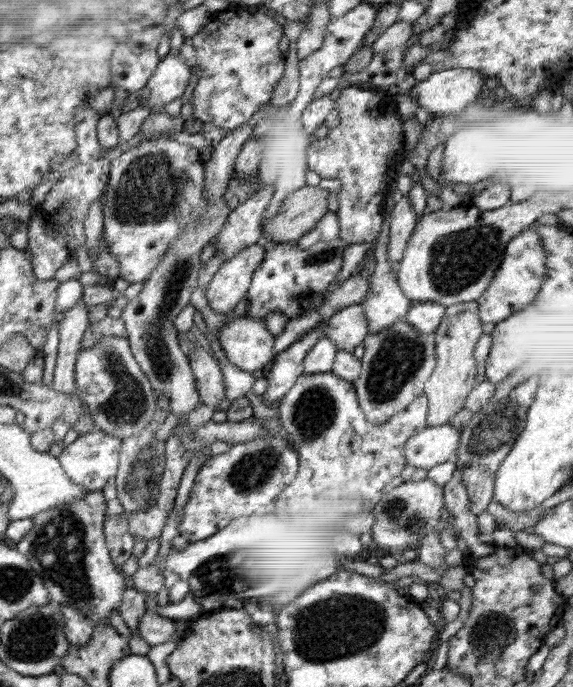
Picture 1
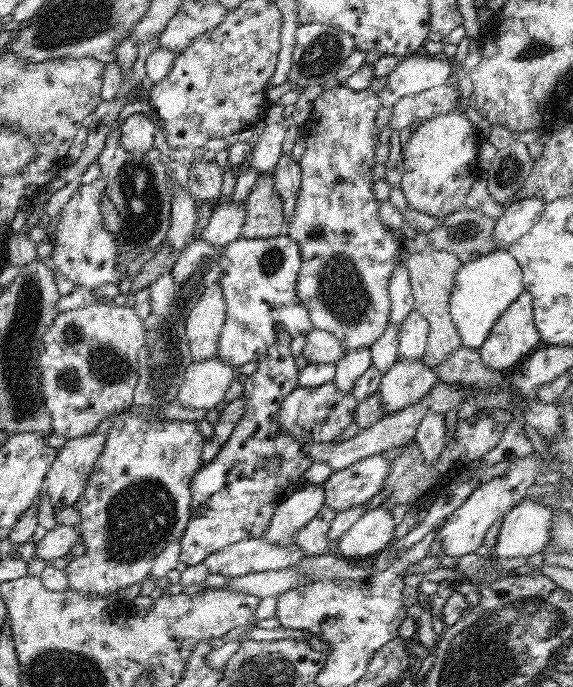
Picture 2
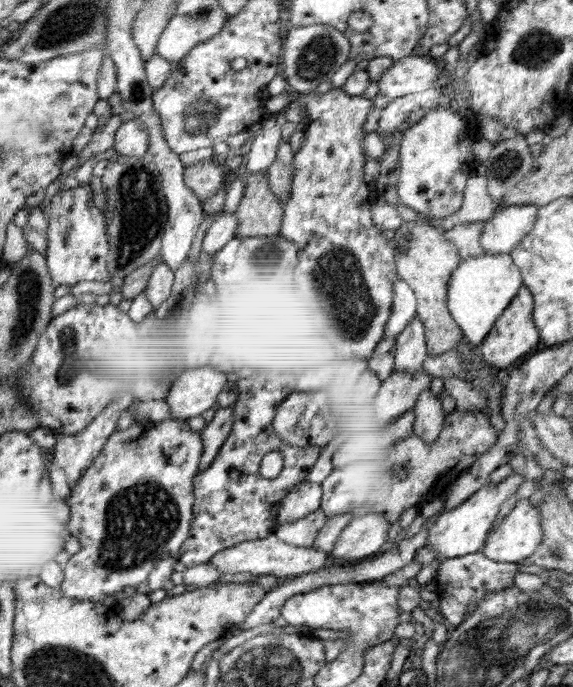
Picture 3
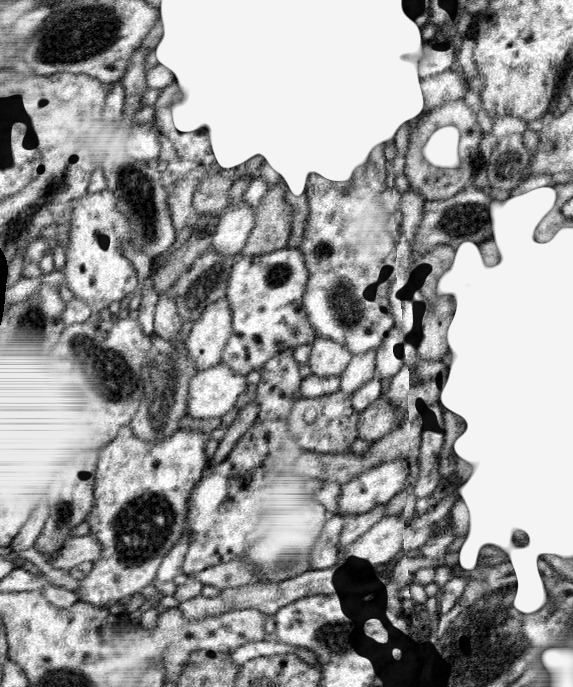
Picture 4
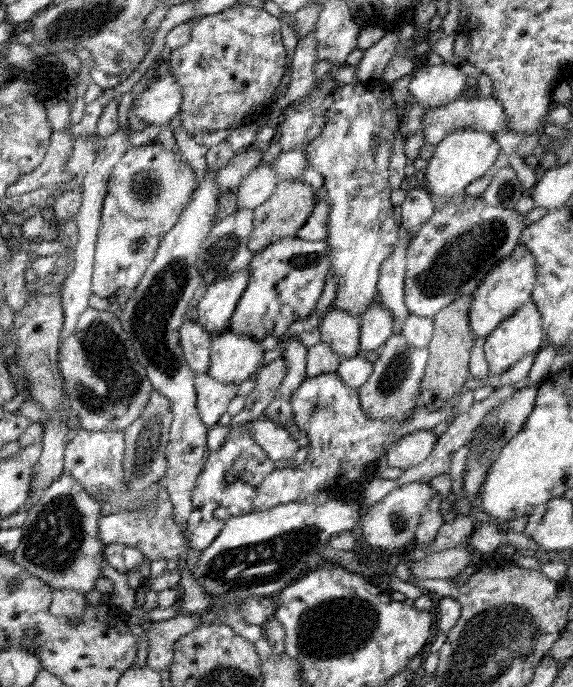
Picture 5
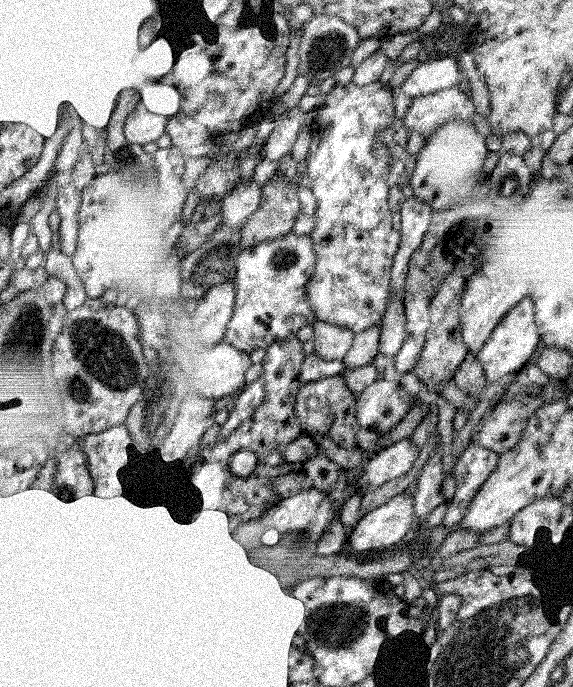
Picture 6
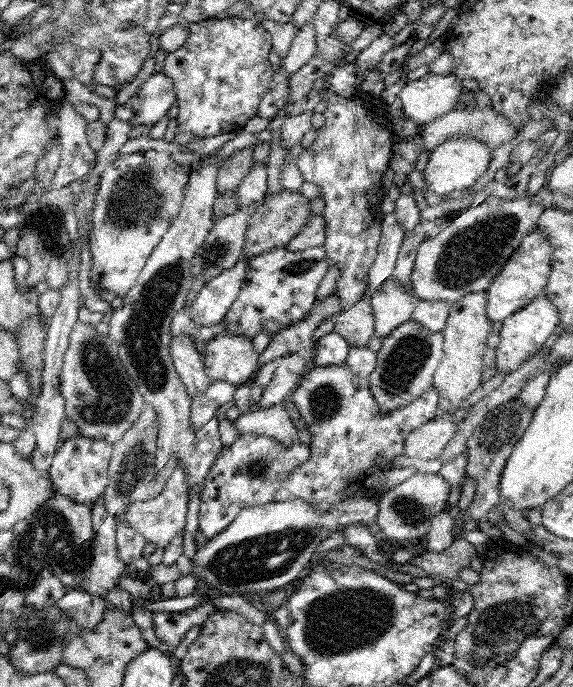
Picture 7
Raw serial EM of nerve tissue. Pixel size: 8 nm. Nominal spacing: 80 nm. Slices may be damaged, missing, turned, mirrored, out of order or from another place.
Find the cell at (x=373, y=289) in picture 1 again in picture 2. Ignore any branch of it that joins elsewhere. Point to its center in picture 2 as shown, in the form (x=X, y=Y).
(x=355, y=363)

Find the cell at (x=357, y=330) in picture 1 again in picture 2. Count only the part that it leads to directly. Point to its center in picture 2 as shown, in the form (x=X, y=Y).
(x=321, y=348)

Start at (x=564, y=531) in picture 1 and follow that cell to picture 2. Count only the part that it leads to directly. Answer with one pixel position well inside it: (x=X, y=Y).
(x=526, y=531)

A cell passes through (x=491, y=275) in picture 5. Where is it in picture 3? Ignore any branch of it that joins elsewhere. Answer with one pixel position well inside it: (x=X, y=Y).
(x=482, y=287)

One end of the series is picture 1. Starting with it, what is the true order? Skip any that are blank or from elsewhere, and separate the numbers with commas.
1, 7, 5, 6, 4, 2, 3

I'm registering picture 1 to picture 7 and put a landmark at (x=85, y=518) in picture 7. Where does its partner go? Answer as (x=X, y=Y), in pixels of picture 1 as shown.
(x=96, y=510)

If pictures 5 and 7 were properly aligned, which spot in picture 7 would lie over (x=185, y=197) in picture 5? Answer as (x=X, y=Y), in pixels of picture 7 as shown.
(x=174, y=205)

